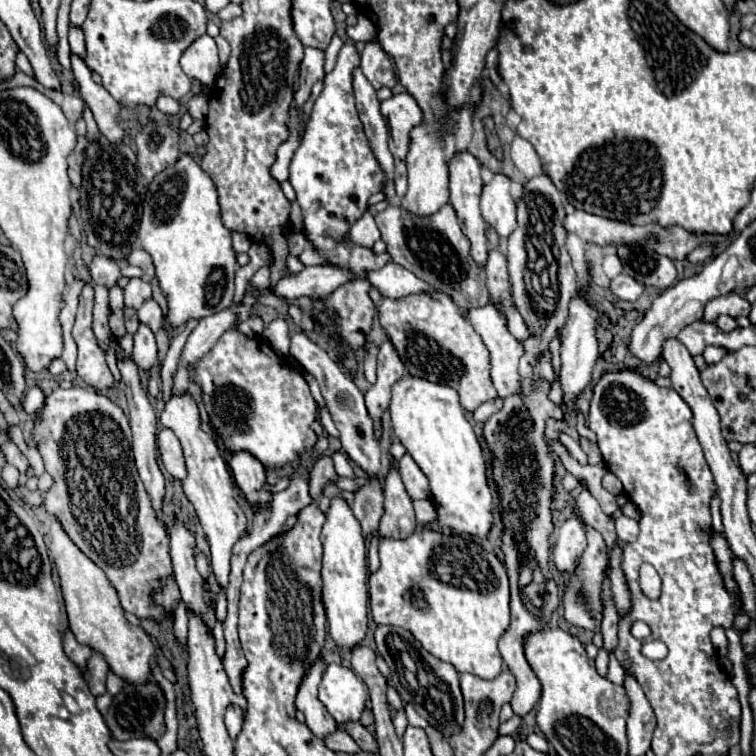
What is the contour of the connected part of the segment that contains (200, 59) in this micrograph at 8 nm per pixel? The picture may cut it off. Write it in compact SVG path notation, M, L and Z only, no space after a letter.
M211 36L197 38L183 54L181 54L181 68L189 78L195 78L207 86L213 86L215 78L219 76L219 58L217 46Z

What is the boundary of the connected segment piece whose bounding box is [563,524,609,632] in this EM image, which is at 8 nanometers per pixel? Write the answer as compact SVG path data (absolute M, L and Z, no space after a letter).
M585 524L585 534L587 534L587 548L579 560L577 570L571 574L571 584L565 590L563 604L565 604L565 618L591 632L599 632L601 626L601 602L599 602L599 582L603 582L603 574L609 568L609 554L605 548L605 542L597 530L593 530L589 524Z

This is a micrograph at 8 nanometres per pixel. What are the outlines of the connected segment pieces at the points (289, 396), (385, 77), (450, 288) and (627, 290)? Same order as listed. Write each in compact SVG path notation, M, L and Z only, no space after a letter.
M227 330L219 342L197 362L197 384L203 390L203 404L209 412L211 426L217 428L225 450L247 450L263 462L263 466L285 466L309 450L317 436L309 424L317 418L317 404L301 372L289 368L275 350L261 338L247 338L237 330Z
M371 40L361 52L361 70L375 90L393 88L397 84L393 64L389 56L383 52L377 40Z
M389 204L383 212L375 216L375 222L381 230L381 238L387 242L387 252L391 254L393 262L411 270L431 288L449 294L449 298L455 302L463 316L467 316L471 308L485 306L489 302L489 294L483 294L483 280L479 280L481 268L469 254L469 240L461 232L457 214L451 204L445 204L439 212L431 216L415 216L401 206Z
M619 274L611 280L611 292L615 296L619 296L621 300L637 300L641 294L643 294L645 286L641 282L637 282L635 278L631 278L629 274Z

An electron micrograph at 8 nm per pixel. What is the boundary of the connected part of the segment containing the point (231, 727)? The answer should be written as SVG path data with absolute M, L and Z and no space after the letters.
M229 706L225 712L225 726L231 738L237 738L243 724L243 710L239 706Z

